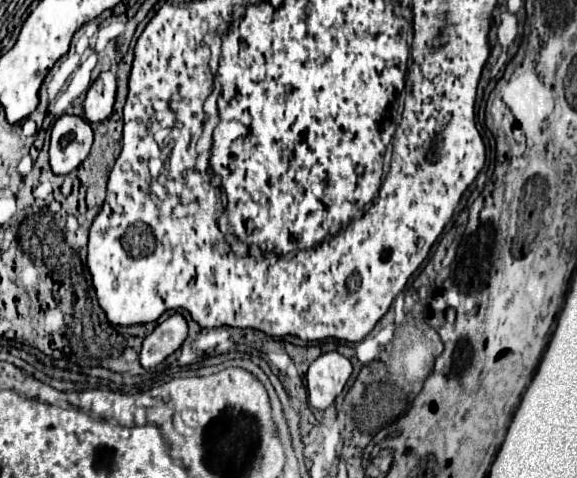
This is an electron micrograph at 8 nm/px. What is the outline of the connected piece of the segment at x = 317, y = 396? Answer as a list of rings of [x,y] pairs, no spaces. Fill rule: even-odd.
[[[339,352],[321,354],[307,372],[309,404],[317,410],[329,408],[343,392],[347,380],[353,374],[351,362]]]

